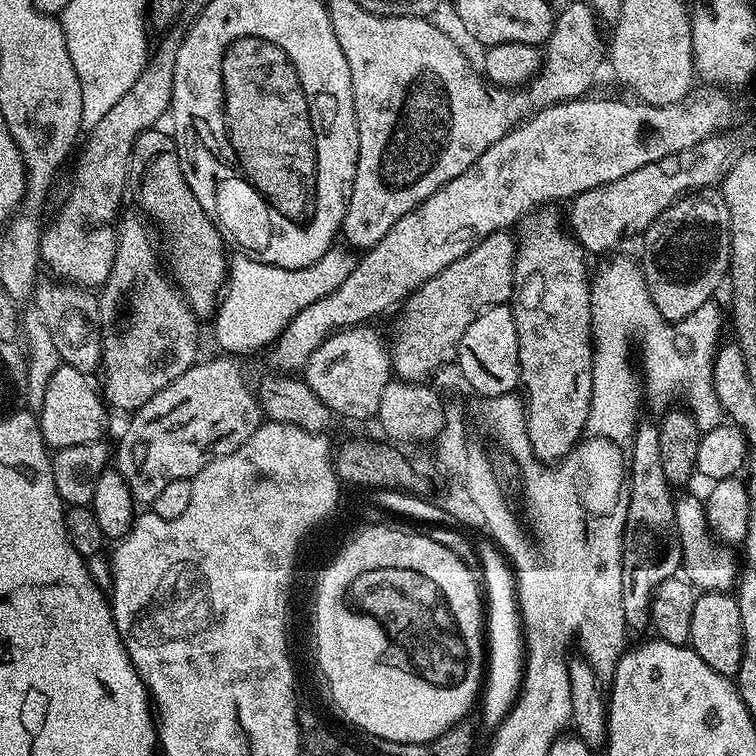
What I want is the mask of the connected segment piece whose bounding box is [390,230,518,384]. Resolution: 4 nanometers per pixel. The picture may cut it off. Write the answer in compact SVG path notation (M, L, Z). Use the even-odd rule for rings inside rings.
M501 230L490 234L482 242L475 244L465 256L458 258L458 262L450 262L446 270L434 274L434 278L430 278L408 297L403 305L404 317L400 320L400 328L404 332L395 340L393 338L390 344L395 379L405 380L408 384L428 384L431 376L443 364L451 365L455 361L456 351L462 342L462 334L466 334L470 322L474 322L474 318L478 318L482 310L511 301L517 243L517 237L511 231Z

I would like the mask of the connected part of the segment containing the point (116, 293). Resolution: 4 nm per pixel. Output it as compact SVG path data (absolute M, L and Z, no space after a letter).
M125 215L119 221L114 266L98 292L99 327L103 340L101 365L105 376L102 396L113 409L121 408L125 414L135 412L146 402L150 402L150 398L154 398L158 390L170 386L174 378L186 374L186 370L190 370L197 363L196 351L200 348L201 321L193 314L192 307L184 299L179 287L170 279L166 268L164 273L160 256L156 253L156 240L152 237L153 225L143 215L135 215Z

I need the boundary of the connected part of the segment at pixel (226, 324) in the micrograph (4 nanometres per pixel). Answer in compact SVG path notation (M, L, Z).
M333 248L318 262L314 262L305 268L279 268L270 266L252 259L247 254L236 254L231 257L228 265L228 278L226 287L220 297L220 303L214 313L216 320L216 340L221 344L223 351L228 354L240 354L236 352L256 352L259 348L267 349L276 343L278 337L284 333L287 326L302 310L319 299L326 298L346 282L354 263L353 257L348 257L347 251L339 252Z

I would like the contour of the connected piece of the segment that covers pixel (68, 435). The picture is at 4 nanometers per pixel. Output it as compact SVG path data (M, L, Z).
M63 363L51 375L50 382L46 385L42 410L38 413L40 433L49 449L82 446L105 439L104 431L108 428L109 409L97 385L95 388L90 381L92 380L87 375Z

